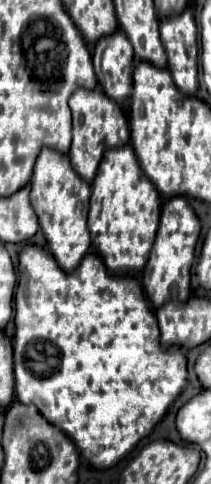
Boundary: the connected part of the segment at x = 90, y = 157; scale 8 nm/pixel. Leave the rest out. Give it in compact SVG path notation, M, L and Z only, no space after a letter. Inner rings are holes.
M101 88L77 90L73 94L73 98L69 100L69 106L73 110L73 144L69 150L69 160L71 160L73 170L85 182L91 184L103 154L111 148L119 148L119 146L129 144L129 124L127 124L125 112L111 98L107 98L101 92Z

